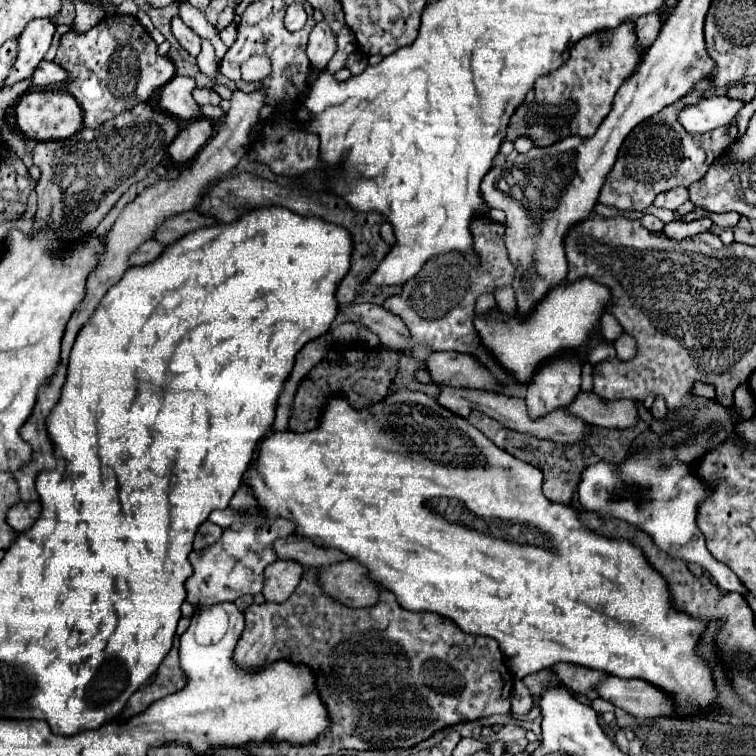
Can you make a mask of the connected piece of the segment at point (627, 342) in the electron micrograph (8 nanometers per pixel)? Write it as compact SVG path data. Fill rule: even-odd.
M621 333L619 339L613 343L619 359L631 359L635 355L635 339L629 333Z

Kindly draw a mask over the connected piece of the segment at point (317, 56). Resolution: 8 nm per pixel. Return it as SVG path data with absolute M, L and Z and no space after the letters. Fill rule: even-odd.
M317 23L311 31L309 37L309 45L307 45L307 57L311 61L311 67L321 71L325 69L325 65L329 63L329 59L335 55L337 51L337 43L335 43L335 35L329 31L327 23Z

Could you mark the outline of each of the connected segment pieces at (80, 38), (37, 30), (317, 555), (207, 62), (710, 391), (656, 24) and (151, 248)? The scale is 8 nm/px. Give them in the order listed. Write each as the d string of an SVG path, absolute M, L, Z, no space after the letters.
M131 15L105 17L85 33L69 29L59 39L55 63L69 73L69 79L59 87L77 99L83 109L83 127L89 129L99 129L99 125L135 107L139 101L147 101L175 77L173 61L157 53L157 43L139 19Z
M39 19L39 21L31 21L25 31L19 35L17 45L17 59L11 67L9 77L3 81L1 87L11 87L23 79L29 79L33 69L39 65L39 61L43 59L43 53L47 53L51 39L55 33L55 25L51 19Z
M295 535L277 539L273 549L279 559L293 559L293 561L297 561L301 565L309 565L309 567L323 567L323 565L331 565L331 563L339 563L339 561L347 559L347 555L343 555L337 549L317 547L311 541L299 539Z
M203 43L203 49L201 49L201 53L197 55L197 67L201 69L201 73L205 73L211 81L213 81L213 85L217 85L217 81L215 81L215 75L217 75L217 67L219 67L219 59L215 57L215 51L213 51L213 47L211 47L211 43Z
M695 382L691 390L691 399L694 400L694 395L704 397L706 399L715 398L714 386L702 382Z
M653 13L651 17L641 17L635 21L635 37L639 43L643 43L643 51L651 47L651 43L657 39L661 29L659 13Z
M147 241L147 245L141 245L137 249L137 253L131 255L131 263L133 265L147 265L147 263L153 263L155 259L161 257L161 253L165 251L167 245L159 243L159 241Z

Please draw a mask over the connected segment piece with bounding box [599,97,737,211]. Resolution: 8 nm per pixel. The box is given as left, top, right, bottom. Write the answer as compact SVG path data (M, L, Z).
M685 97L651 117L651 127L635 127L635 131L627 135L621 145L621 155L617 155L617 163L599 193L599 203L619 211L643 211L653 203L655 195L677 187L691 187L699 181L723 149L737 139L737 125L727 125L701 135L685 131L679 123L681 109L685 109Z

